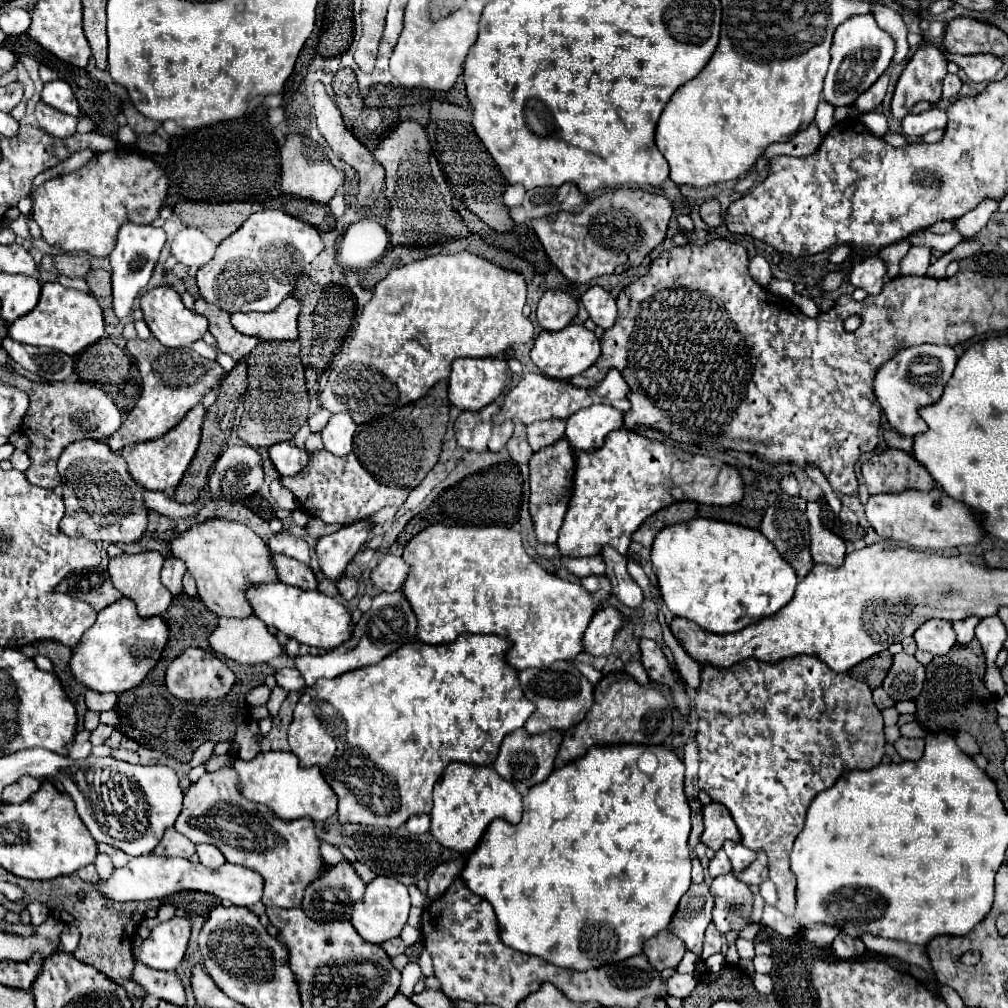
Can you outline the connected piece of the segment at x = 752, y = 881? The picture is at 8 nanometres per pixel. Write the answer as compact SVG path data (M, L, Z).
M759 853L757 859L747 869L743 869L741 873L733 873L733 875L737 879L741 879L743 883L747 883L749 887L761 885L767 879L767 857L765 857L765 853Z

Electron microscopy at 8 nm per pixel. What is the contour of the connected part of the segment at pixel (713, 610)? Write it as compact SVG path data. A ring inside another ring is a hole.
M705 517L657 533L651 563L669 611L711 633L735 633L775 615L793 599L797 585L795 569L761 531Z

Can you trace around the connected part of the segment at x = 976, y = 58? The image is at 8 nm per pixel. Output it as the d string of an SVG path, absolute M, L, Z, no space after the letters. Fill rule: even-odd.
M945 51L945 59L957 63L973 83L993 81L993 77L1003 65L1003 61L995 55L953 55Z

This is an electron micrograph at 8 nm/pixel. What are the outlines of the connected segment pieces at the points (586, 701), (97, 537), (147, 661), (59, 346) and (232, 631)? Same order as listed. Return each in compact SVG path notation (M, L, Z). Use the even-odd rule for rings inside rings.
M557 661L543 669L525 669L519 673L519 679L525 697L537 707L537 711L525 723L525 729L529 733L543 733L549 729L565 731L577 725L589 713L589 705L593 705L593 685L567 661Z
M75 441L65 447L63 455L57 463L63 487L63 501L65 501L65 517L61 519L61 531L67 537L85 537L91 541L107 541L107 543L133 543L137 541L147 527L147 509L143 503L143 487L137 485L123 461L121 455L113 453L105 443L99 441Z
M119 599L117 603L105 607L97 613L97 621L87 629L73 649L71 671L77 681L99 693L125 693L147 677L147 673L161 659L161 653L169 639L169 627L161 617L143 619L137 607L129 599Z
M43 283L37 307L29 311L25 317L19 317L9 327L9 337L19 343L49 347L55 351L63 351L71 357L81 353L87 345L99 341L103 335L105 335L105 323L97 299L91 293L67 289L61 283Z
M257 617L247 619L219 619L219 627L209 639L213 651L233 659L242 665L267 663L281 653L275 635L271 635L265 623ZM247 629L253 629L251 637Z

